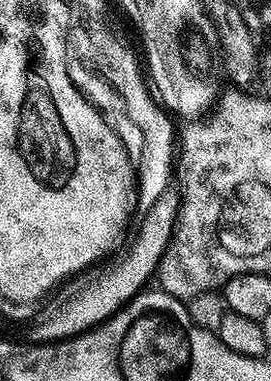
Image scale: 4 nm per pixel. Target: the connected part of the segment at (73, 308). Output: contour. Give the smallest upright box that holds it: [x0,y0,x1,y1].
[29,187,180,343]

